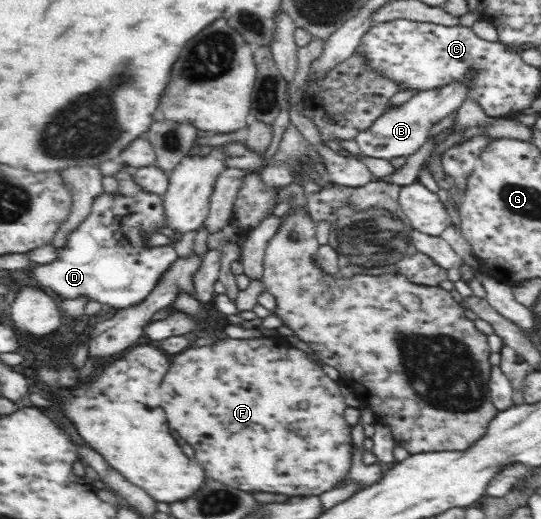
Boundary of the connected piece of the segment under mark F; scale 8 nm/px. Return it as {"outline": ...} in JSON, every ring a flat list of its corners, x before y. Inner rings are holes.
{"outline":[[260,336,251,339,224,338,216,339,210,345,196,347,190,345,185,352,176,355,172,368,168,368,162,380,161,396,162,410,166,413,167,424,192,444,196,450,196,461,204,469,207,477,228,484,232,488,250,492,274,492,274,494,287,494,288,496,320,495,326,490,332,490,346,476,348,476,353,461,353,445,351,428,344,419,344,412,349,406,344,403,338,384,328,377,324,368,314,362,305,352,295,347,278,346,273,337]]}

